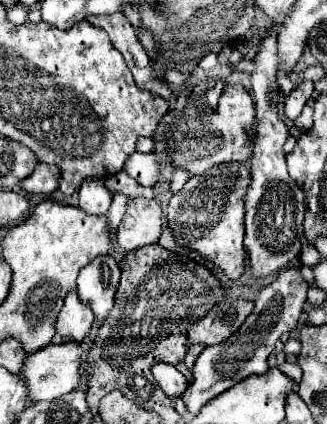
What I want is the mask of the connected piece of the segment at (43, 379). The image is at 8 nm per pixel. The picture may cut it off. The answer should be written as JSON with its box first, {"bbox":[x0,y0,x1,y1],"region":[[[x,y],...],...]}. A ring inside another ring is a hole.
{"bbox":[19,343,81,403],"region":[[[51,343],[49,347],[29,355],[25,359],[25,365],[19,373],[19,377],[27,383],[27,403],[37,403],[37,401],[53,401],[57,397],[63,397],[77,389],[79,383],[79,365],[81,365],[81,345],[79,343],[63,343],[55,345]]]}

